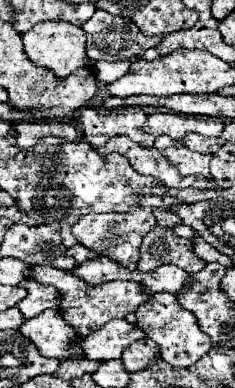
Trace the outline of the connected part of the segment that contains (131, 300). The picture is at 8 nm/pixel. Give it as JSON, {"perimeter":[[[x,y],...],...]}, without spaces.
{"perimeter":[[[47,264],[33,266],[33,278],[41,284],[53,284],[59,290],[61,294],[59,314],[69,326],[77,330],[77,338],[75,342],[71,342],[71,352],[75,356],[85,356],[81,342],[87,334],[99,330],[103,324],[107,324],[113,318],[125,318],[129,312],[137,312],[143,302],[151,300],[151,296],[143,290],[143,286],[139,286],[139,282],[127,280],[127,282],[105,282],[103,286],[87,286],[85,282],[75,278],[75,274],[71,274],[69,270],[59,270]]]}

